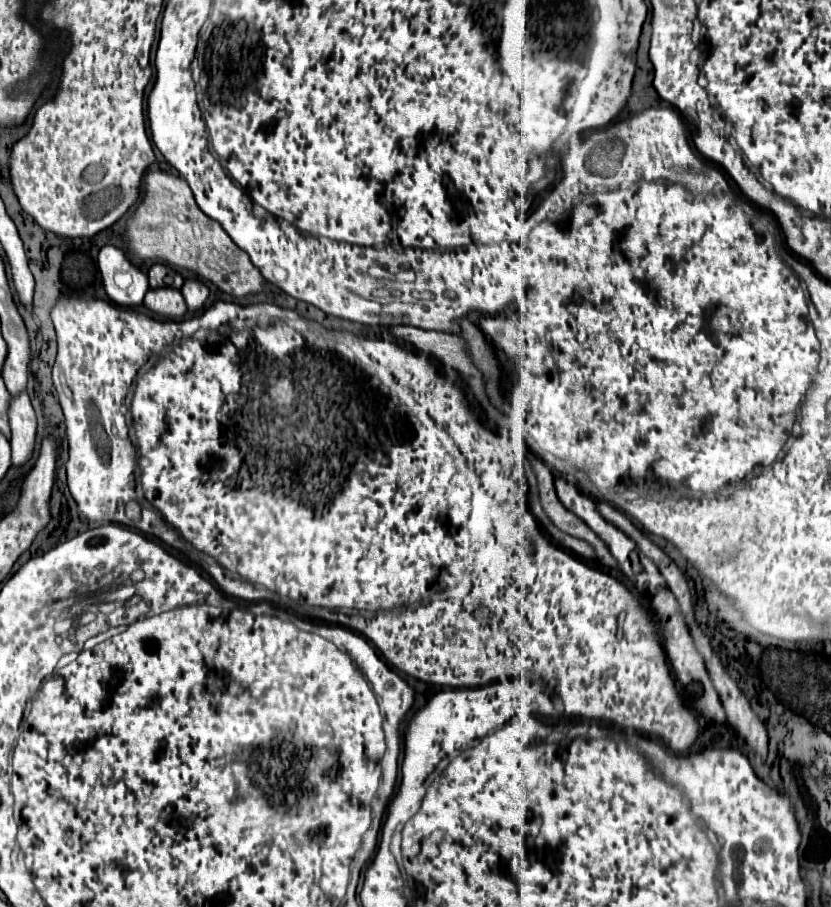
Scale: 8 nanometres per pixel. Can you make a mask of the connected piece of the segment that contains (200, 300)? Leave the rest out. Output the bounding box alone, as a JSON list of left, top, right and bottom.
[180,280,208,312]

